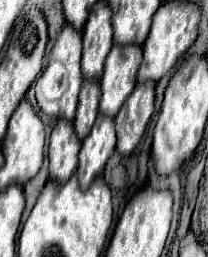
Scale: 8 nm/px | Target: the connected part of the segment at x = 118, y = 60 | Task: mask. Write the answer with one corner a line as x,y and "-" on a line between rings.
114,44
106,64
104,74
100,78
100,112
108,116
116,116
116,110
124,104
124,98
134,90
136,86
136,72
142,64
142,48
138,44
126,44
118,46

